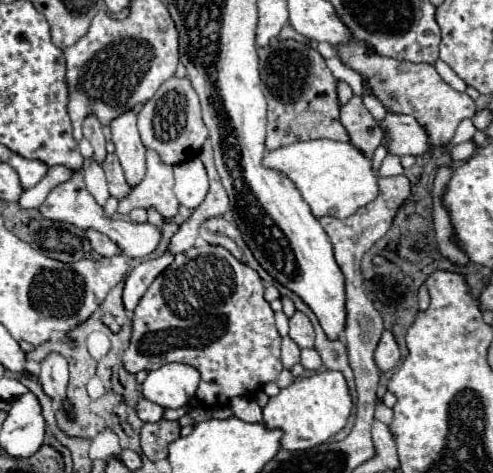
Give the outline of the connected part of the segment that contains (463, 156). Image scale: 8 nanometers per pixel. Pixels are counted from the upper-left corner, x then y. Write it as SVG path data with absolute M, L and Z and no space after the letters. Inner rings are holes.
M464 142L464 144L458 144L458 146L450 152L450 156L454 162L460 162L460 160L468 160L474 152L476 152L474 144L472 144L472 142Z

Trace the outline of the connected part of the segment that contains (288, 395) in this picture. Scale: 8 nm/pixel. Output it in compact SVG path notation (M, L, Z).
M322 370L322 372L316 372L308 378L296 378L290 386L282 388L278 396L272 396L270 402L264 408L264 424L268 428L282 428L284 430L282 448L286 448L286 450L308 450L308 448L314 448L318 444L324 444L330 436L340 432L344 428L350 412L352 412L352 396L350 396L346 378L338 370Z

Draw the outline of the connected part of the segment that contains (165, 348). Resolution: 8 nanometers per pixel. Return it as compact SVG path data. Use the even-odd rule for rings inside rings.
M202 246L196 258L176 254L176 260L150 284L132 316L132 338L122 360L128 372L156 370L164 362L184 362L200 370L198 400L206 406L224 406L234 396L250 396L264 384L276 382L282 372L280 334L274 324L274 312L264 300L264 284L256 270L238 262L222 246Z

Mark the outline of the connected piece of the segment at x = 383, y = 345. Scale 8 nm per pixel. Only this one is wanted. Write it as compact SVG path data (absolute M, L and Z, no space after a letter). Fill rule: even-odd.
M384 330L382 338L380 338L380 344L376 348L376 354L374 354L374 360L378 364L378 368L382 372L388 372L388 370L394 370L396 364L400 362L400 350L398 350L398 344L396 344L396 338L390 330Z

